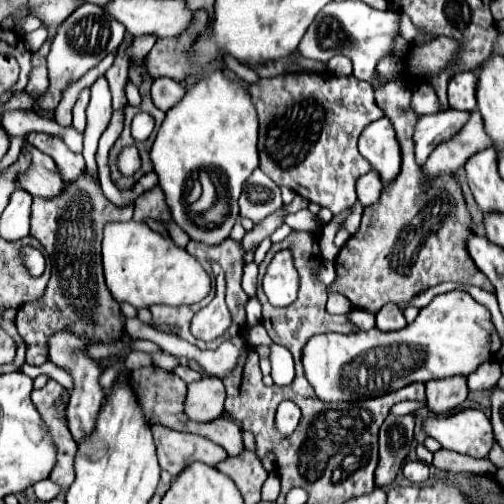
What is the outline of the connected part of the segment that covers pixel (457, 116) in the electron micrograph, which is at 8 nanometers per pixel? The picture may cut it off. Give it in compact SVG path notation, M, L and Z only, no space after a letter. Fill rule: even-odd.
M448 108L446 112L420 116L414 132L414 144L416 144L416 162L424 166L430 152L452 138L452 134L458 134L458 130L468 122L470 112L460 112Z

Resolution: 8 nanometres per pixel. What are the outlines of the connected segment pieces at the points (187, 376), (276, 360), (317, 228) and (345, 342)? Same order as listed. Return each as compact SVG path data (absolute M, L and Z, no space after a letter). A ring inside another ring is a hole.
M178 366L178 368L174 370L174 374L178 374L186 384L190 384L190 382L194 382L194 380L200 380L200 378L202 378L202 374L200 374L200 372L196 372L196 370L188 368L188 366Z
M272 344L270 346L270 364L272 364L272 378L276 386L288 386L294 380L294 362L290 350L284 346Z
M308 209L286 216L284 223L295 231L310 232L310 234L322 232L322 222L320 222L318 214L312 214Z
M452 290L446 294L436 296L426 308L420 310L418 318L396 332L382 332L378 328L366 330L366 332L354 332L354 334L318 334L312 336L306 342L306 358L302 358L302 364L306 368L306 378L312 384L314 392L324 402L338 402L338 400L360 400L360 398L374 398L392 390L400 390L412 382L428 382L428 380L440 380L448 376L468 376L472 374L480 364L494 360L496 352L500 350L502 340L492 324L490 312L486 306L478 304L470 294L462 290ZM346 364L362 364L364 376L360 376L358 388L348 388L342 384L344 366Z

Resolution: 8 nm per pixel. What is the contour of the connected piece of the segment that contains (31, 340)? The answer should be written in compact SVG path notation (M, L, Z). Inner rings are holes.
M84 172L76 182L68 184L68 188L60 194L60 198L42 200L34 198L32 212L30 212L30 236L34 236L52 258L52 278L42 294L42 298L34 302L26 302L18 308L16 314L16 328L20 336L26 342L26 362L30 365L40 366L48 358L48 340L50 334L60 330L70 330L78 336L82 336L86 342L92 344L110 344L118 342L124 336L124 324L126 318L120 312L120 304L112 298L110 290L106 288L104 276L102 276L102 256L100 256L100 242L102 242L102 228L108 220L132 220L132 208L118 208L114 206L100 190L98 184L94 184L92 176Z

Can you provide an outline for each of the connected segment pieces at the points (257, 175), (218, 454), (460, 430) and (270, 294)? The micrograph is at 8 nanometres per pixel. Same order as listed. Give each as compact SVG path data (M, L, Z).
M260 168L254 170L252 176L244 182L240 196L240 216L258 224L278 208L282 208L280 188Z
M160 424L152 426L152 434L160 468L170 472L172 476L178 476L184 470L184 466L190 466L192 462L216 466L218 462L228 458L224 448L196 434L176 432Z
M476 408L430 418L426 420L424 428L446 450L454 450L472 458L486 458L496 442L488 416Z
M288 250L276 252L274 260L268 264L262 286L272 306L288 306L296 300L298 272L294 268L292 254Z

